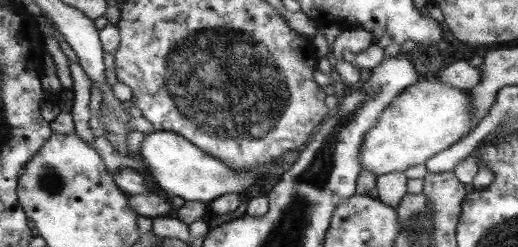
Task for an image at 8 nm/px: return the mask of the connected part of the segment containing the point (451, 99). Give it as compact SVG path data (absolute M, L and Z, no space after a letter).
M437 76L409 85L383 109L377 124L367 131L359 151L361 170L380 176L426 163L436 153L466 137L472 121L470 112L469 90L453 88Z

